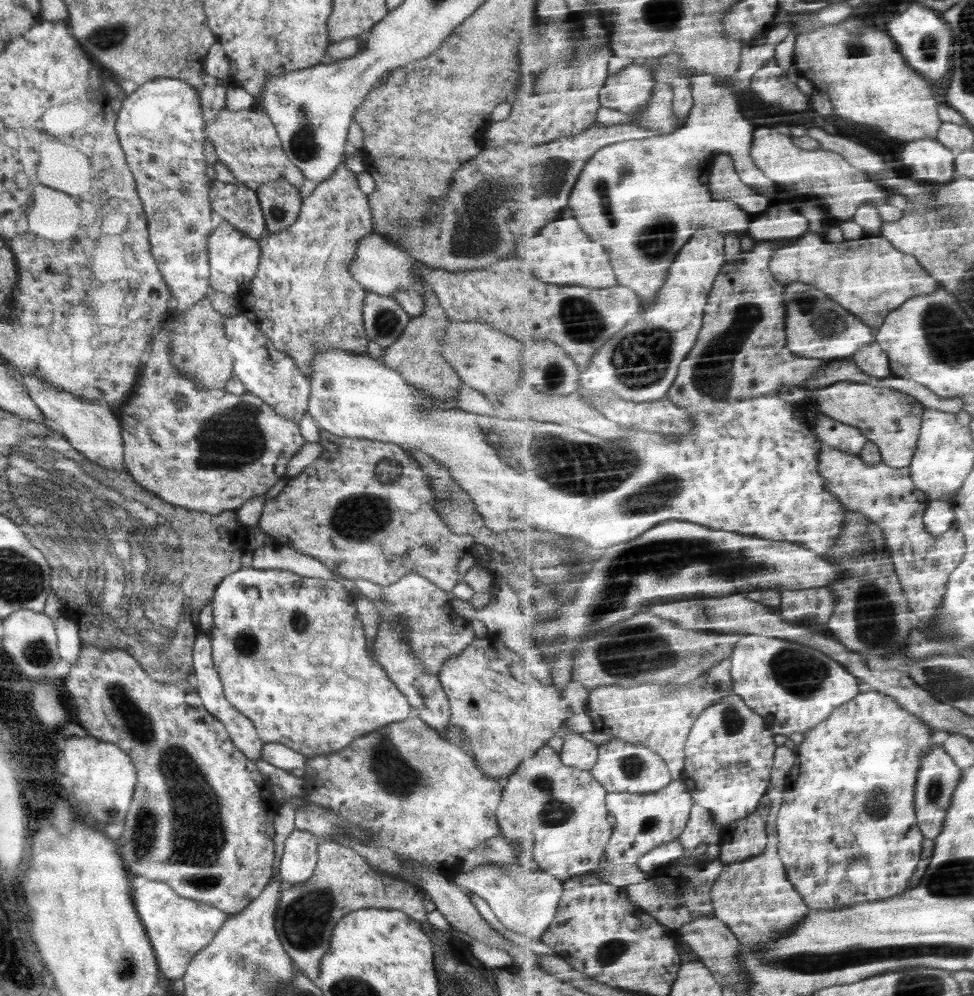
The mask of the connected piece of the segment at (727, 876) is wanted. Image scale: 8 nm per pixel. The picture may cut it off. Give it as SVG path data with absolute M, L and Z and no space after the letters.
M778 810L770 812L768 818L768 848L763 855L747 861L726 863L724 874L720 875L712 896L715 897L716 917L724 920L736 933L740 942L748 947L762 947L788 931L792 931L800 921L810 915L811 907L802 893L790 881L790 877L780 856L777 833Z

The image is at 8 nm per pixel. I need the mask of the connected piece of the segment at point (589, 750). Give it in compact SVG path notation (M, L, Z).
M568 731L566 746L561 755L564 763L591 771L600 762L600 748L601 745L586 740L580 733Z

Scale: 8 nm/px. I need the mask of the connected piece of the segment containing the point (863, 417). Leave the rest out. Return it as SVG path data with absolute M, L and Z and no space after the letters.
M848 380L817 388L812 401L820 413L860 428L868 439L880 445L882 458L889 465L906 468L914 462L923 435L924 415L927 414L927 407L916 396L890 386L882 388L878 383Z

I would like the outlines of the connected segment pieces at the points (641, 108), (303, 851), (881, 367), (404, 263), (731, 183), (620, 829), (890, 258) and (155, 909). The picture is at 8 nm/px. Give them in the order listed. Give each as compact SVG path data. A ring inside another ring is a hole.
M646 63L628 65L608 79L600 94L603 107L626 112L630 116L646 112L658 83L654 68L646 68Z
M294 829L284 841L279 877L289 884L307 882L317 864L320 840L311 832Z
M878 340L868 343L856 352L853 359L859 364L860 368L876 377L878 380L894 376L892 372L891 356L884 350L883 345Z
M368 234L358 242L356 248L356 257L349 265L348 271L352 273L352 277L364 287L366 292L375 292L380 296L389 296L392 292L396 292L398 288L412 288L421 294L420 277L414 271L415 264L409 256L405 256L399 247L390 244L384 236L380 234Z
M724 154L714 160L710 174L710 193L712 200L735 202L753 217L766 213L773 205L773 200L758 194L742 182L742 178L735 171L733 160Z
M683 778L674 780L670 786L658 792L609 793L607 802L612 816L616 818L616 828L607 848L606 859L616 864L639 863L648 852L677 840L691 821L694 800Z
M810 231L776 251L771 261L771 272L783 284L802 281L816 285L876 331L887 322L892 311L902 308L908 300L938 292L938 288L943 286L923 268L916 256L902 252L883 235L867 235L858 240L832 243L820 233Z
M147 879L134 890L134 906L154 949L160 972L172 980L184 976L192 957L212 942L222 923L230 917L209 904L176 894L164 882Z

